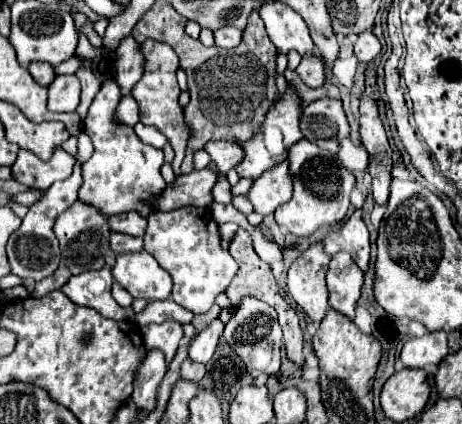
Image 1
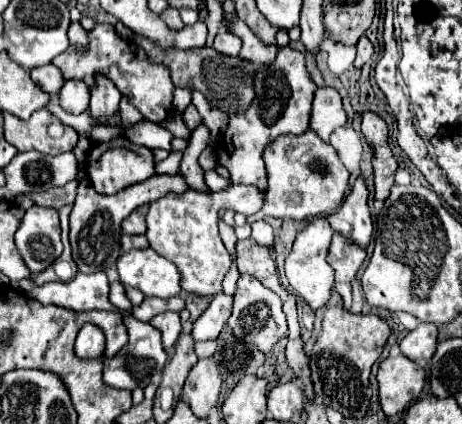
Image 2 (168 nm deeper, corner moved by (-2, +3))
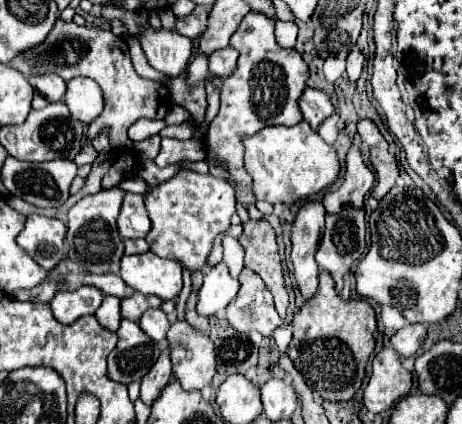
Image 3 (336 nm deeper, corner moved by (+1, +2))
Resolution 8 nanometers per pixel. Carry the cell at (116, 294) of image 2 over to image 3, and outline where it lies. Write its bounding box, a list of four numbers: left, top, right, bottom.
[95,296,121,330]

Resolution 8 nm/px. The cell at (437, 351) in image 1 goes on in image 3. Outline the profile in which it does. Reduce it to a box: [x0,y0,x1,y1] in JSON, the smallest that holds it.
[391,324,427,356]

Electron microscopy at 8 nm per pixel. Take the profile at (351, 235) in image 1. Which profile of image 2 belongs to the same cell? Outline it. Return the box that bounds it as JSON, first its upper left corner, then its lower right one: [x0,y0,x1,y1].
[328,175,372,247]

